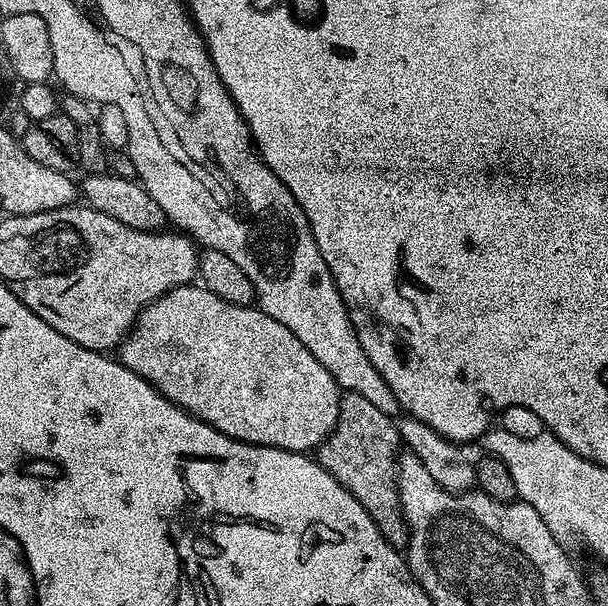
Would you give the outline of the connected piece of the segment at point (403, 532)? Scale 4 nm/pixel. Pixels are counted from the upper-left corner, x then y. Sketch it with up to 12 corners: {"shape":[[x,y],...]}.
{"shape":[[344,393],[317,460],[393,549],[399,499],[395,418]]}

